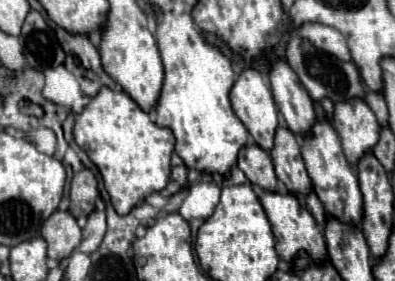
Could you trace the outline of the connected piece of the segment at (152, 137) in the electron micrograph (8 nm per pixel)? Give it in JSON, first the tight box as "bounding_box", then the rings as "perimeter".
{"bounding_box":[74,88,174,214],"perimeter":[[[102,88],[90,100],[82,114],[76,116],[74,140],[98,166],[118,214],[128,214],[148,194],[164,190],[170,180],[170,156],[174,152],[172,130],[154,124],[150,114],[122,90]]]}

